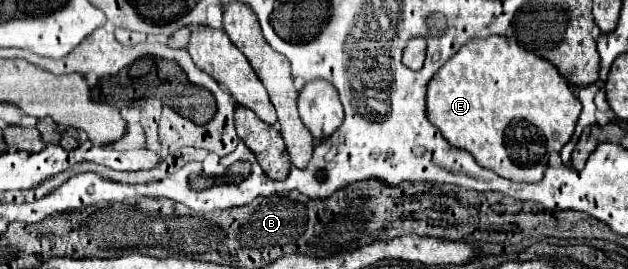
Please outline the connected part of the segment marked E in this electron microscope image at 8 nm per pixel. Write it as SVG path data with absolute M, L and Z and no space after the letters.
M504 36L472 40L462 46L430 80L426 114L442 136L462 150L468 150L476 162L512 182L540 182L552 152L560 152L572 138L582 112L580 100L570 90L554 64L524 50L518 42Z

